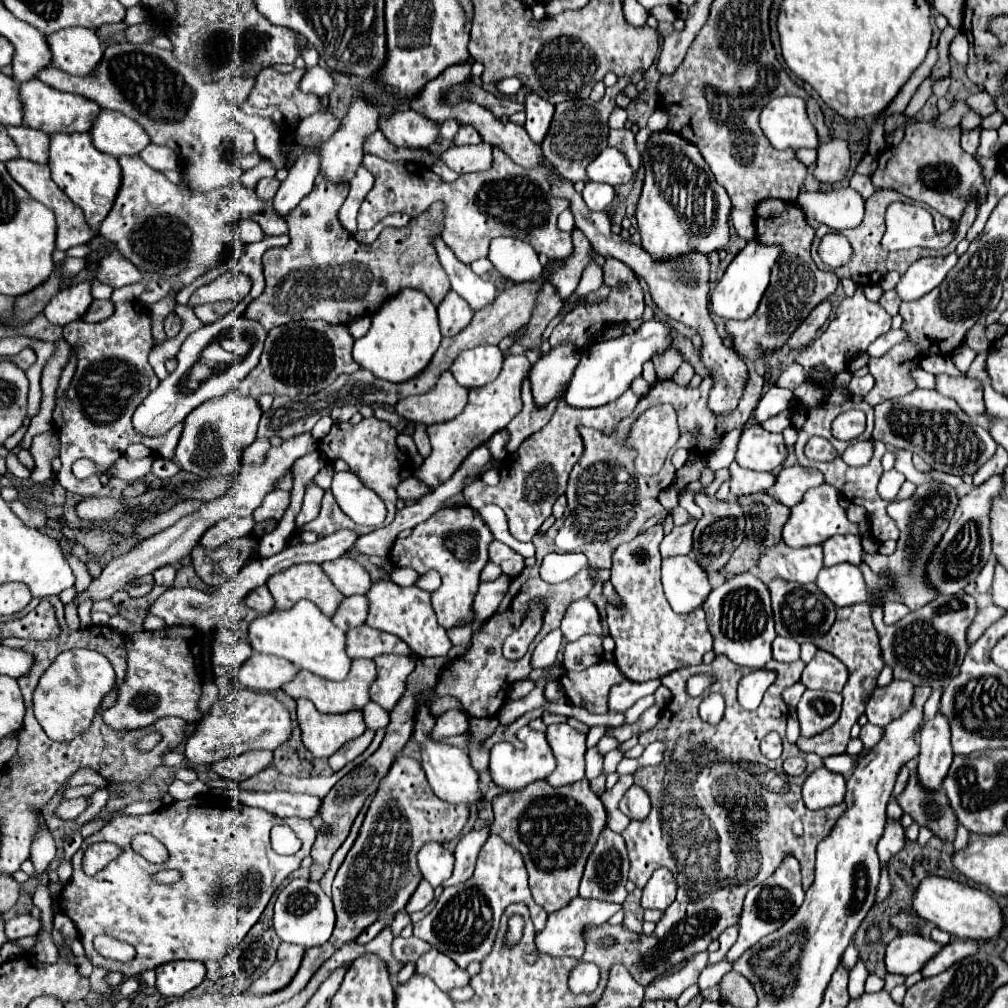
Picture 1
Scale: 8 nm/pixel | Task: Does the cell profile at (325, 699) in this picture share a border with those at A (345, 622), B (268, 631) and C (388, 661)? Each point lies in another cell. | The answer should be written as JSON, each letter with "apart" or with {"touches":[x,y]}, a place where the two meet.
{"A":"apart","B":{"touches":[327,679]},"C":{"touches":[373,682]}}

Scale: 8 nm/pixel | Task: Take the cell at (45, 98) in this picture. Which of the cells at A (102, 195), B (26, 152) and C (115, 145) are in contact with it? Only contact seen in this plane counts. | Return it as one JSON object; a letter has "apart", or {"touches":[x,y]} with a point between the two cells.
{"A":{"touches":[69,132]},"B":{"touches":[36,129]},"C":{"touches":[95,121]}}

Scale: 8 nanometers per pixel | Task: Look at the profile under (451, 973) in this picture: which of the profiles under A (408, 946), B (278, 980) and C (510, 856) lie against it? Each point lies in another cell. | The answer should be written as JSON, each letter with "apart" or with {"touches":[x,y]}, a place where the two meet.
{"A":{"touches":[421,955]},"B":"apart","C":{"touches":[449,957]}}

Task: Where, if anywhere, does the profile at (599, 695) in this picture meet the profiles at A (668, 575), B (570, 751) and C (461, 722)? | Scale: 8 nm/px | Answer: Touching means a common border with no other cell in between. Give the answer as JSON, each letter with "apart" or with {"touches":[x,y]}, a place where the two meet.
{"A":"apart","B":"apart","C":"apart"}

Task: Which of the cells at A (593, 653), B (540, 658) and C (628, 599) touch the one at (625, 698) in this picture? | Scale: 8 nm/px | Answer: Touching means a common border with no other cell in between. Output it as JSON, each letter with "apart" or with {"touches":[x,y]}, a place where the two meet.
{"A":"apart","B":"apart","C":{"touches":[640,682]}}

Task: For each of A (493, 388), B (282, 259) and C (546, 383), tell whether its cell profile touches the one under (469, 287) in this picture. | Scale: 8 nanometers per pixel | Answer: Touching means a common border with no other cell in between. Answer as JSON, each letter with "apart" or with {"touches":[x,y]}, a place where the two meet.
{"A":"apart","B":{"touches":[441,263]},"C":"apart"}

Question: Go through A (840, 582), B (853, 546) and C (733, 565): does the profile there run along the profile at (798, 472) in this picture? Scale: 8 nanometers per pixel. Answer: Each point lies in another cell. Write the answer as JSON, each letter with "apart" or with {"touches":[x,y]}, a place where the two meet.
{"A":"apart","B":"apart","C":{"touches":[778,500]}}

